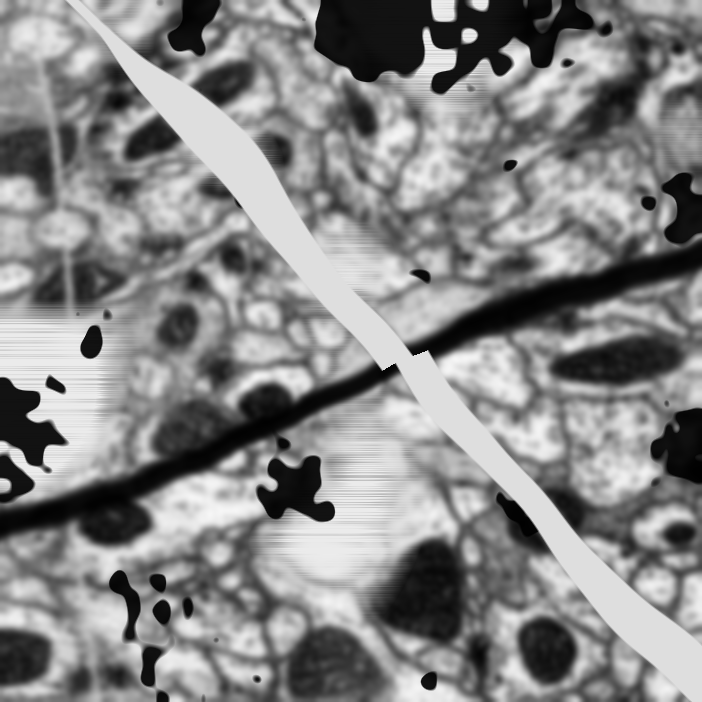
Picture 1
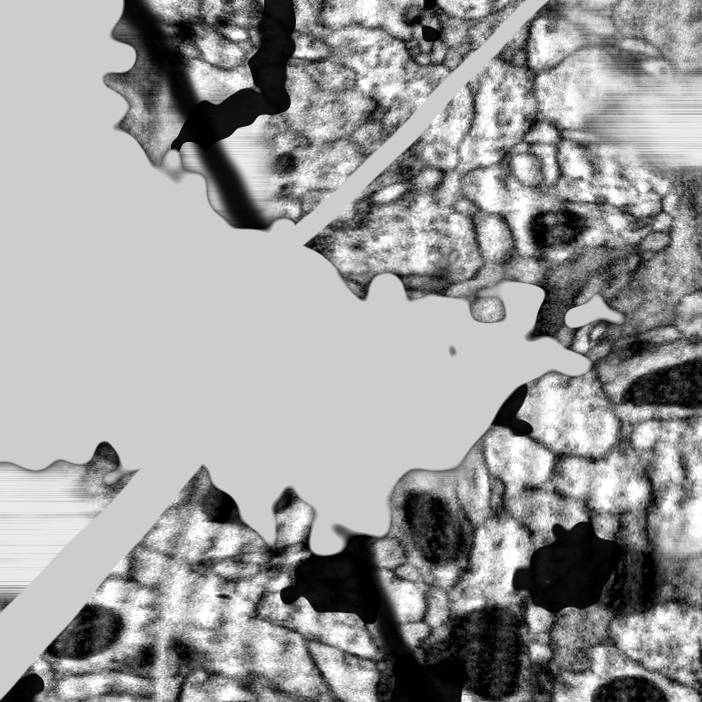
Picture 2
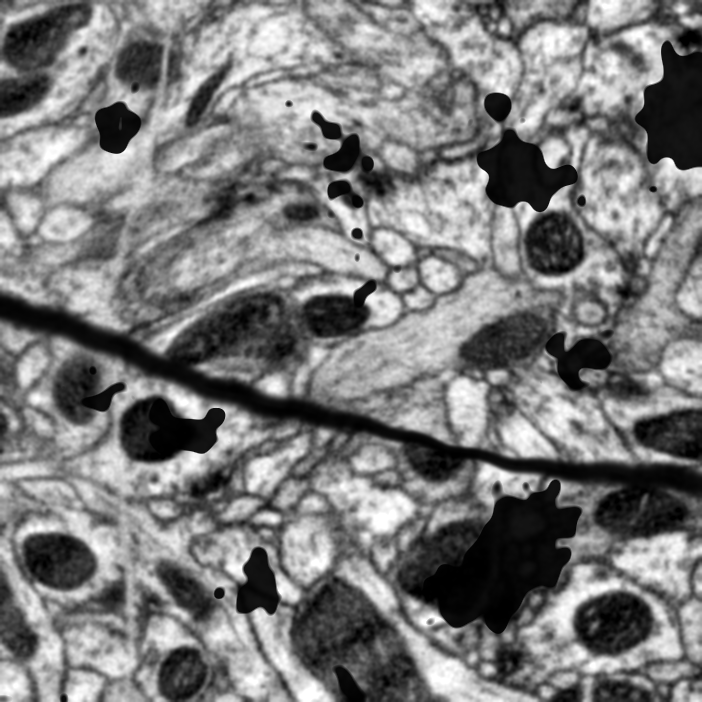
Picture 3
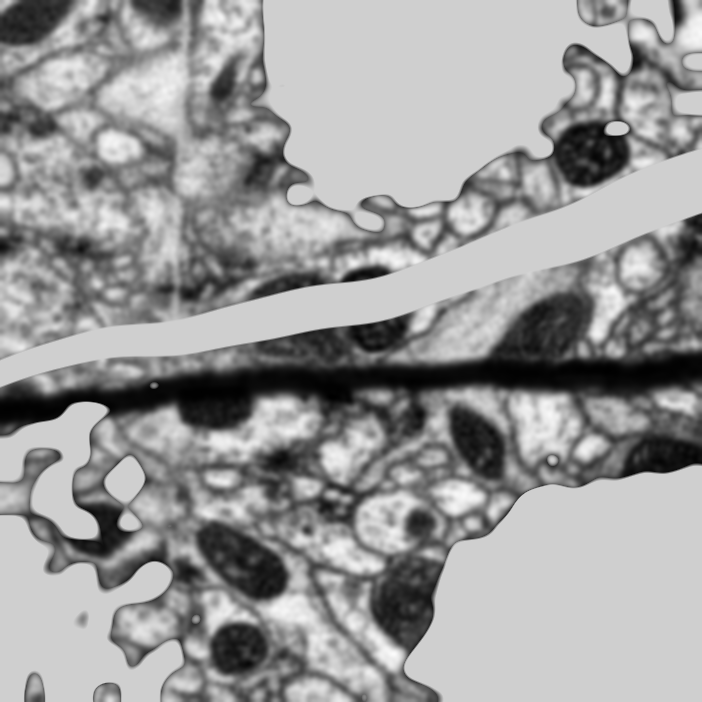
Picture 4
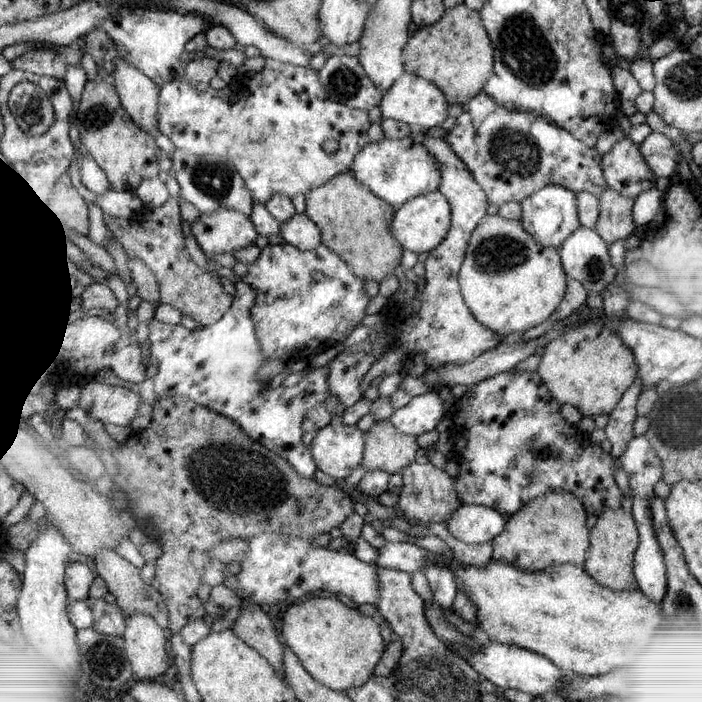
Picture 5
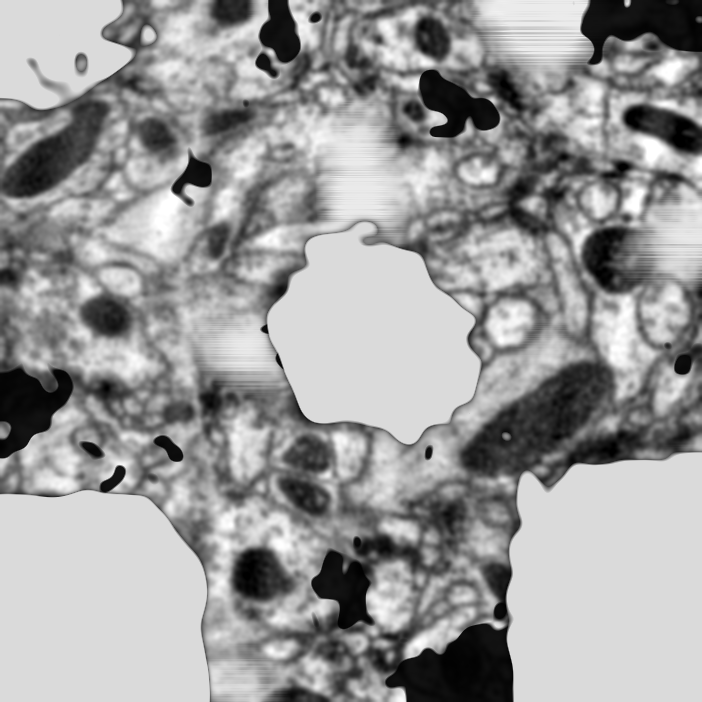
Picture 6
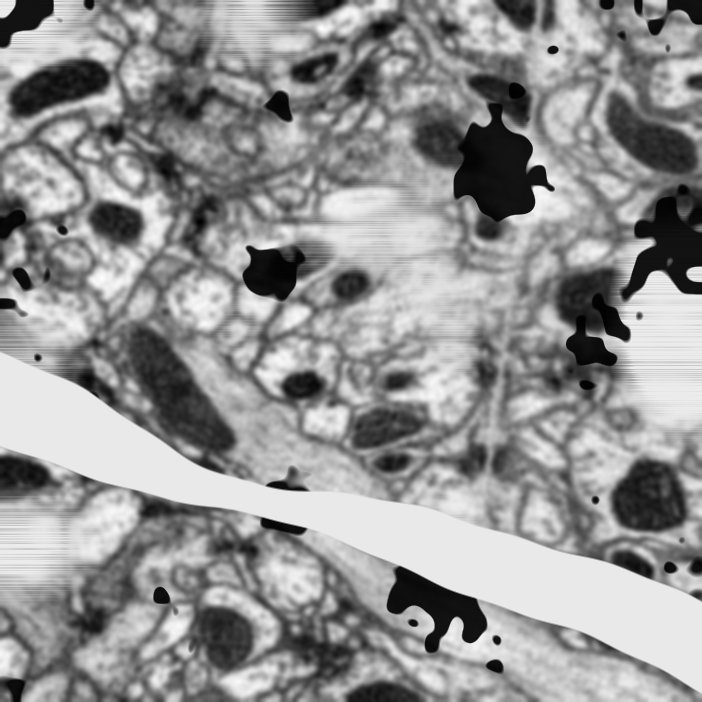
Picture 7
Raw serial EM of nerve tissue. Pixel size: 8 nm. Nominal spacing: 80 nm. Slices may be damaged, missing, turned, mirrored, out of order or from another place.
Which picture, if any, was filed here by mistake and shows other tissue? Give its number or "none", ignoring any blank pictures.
5

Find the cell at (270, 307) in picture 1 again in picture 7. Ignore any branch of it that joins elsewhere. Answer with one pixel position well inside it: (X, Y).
(257, 304)

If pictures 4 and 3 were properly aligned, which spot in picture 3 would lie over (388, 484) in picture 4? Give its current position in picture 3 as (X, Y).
(316, 497)

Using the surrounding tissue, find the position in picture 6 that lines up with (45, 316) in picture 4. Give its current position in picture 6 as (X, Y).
(81, 459)

